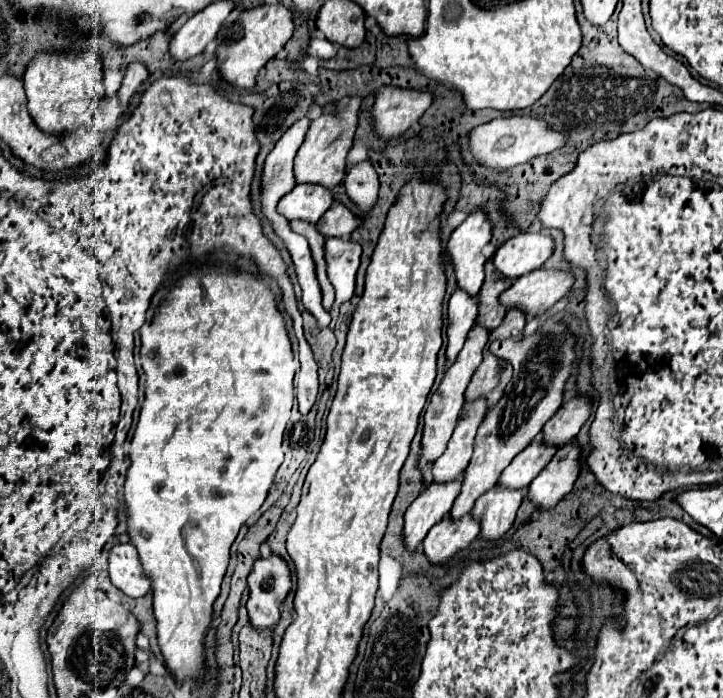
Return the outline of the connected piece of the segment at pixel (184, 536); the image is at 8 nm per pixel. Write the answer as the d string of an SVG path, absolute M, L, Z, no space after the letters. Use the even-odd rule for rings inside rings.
M219 263L219 265L203 265L203 267L191 267L185 277L181 277L163 297L159 303L159 309L155 311L153 319L149 325L141 329L141 367L147 375L145 383L145 399L141 405L141 415L139 423L131 441L131 467L127 471L127 481L125 481L125 505L127 505L127 515L129 515L129 535L131 543L137 547L141 565L149 573L153 581L153 609L157 617L157 637L159 637L159 647L161 653L167 661L167 667L183 681L197 681L203 677L203 661L205 661L205 651L203 651L203 639L205 631L211 623L213 615L213 601L219 595L221 579L225 575L227 563L229 563L229 547L233 545L239 527L263 505L267 491L273 483L273 477L283 463L283 431L291 415L291 405L293 405L293 375L295 375L295 359L293 359L293 349L291 341L287 335L285 319L277 307L275 295L269 289L269 285L261 279L255 277L253 273L239 271L233 265Z

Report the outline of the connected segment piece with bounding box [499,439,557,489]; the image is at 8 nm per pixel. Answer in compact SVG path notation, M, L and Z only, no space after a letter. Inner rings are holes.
M535 439L529 447L515 455L515 459L501 473L499 483L511 489L525 489L545 469L555 455L555 445L547 445L543 439Z

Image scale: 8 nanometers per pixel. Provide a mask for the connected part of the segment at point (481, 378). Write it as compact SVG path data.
M487 345L483 351L483 361L477 367L477 371L465 391L465 399L473 401L477 397L485 397L487 405L493 407L503 397L503 389L511 381L511 375L513 375L511 363L495 357Z

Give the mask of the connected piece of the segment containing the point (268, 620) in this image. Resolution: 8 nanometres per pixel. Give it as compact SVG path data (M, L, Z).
M279 555L261 557L247 577L249 621L253 627L275 627L279 605L291 591L291 571Z

